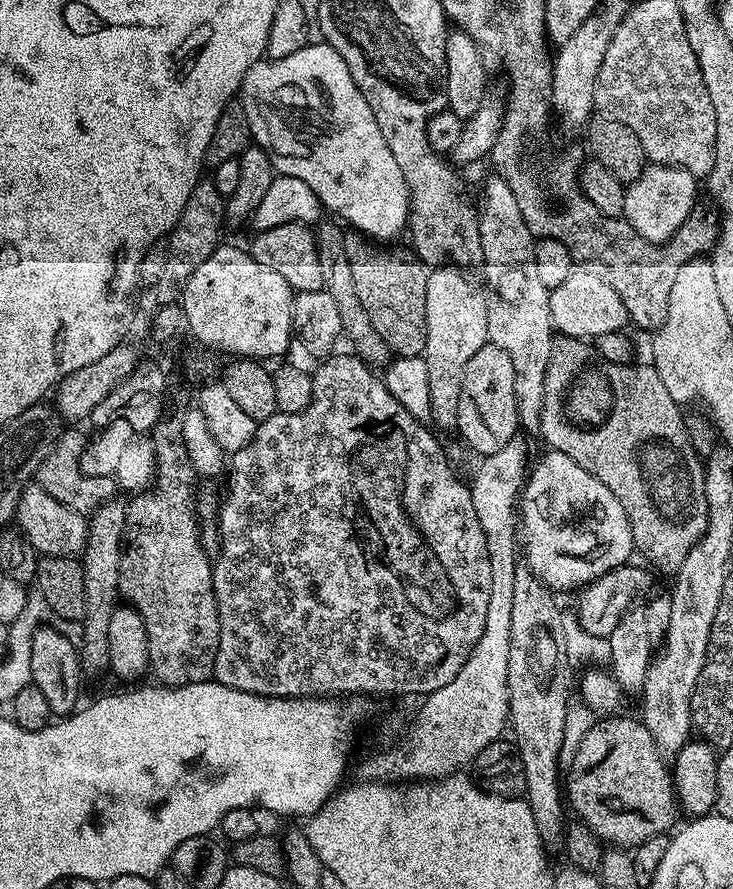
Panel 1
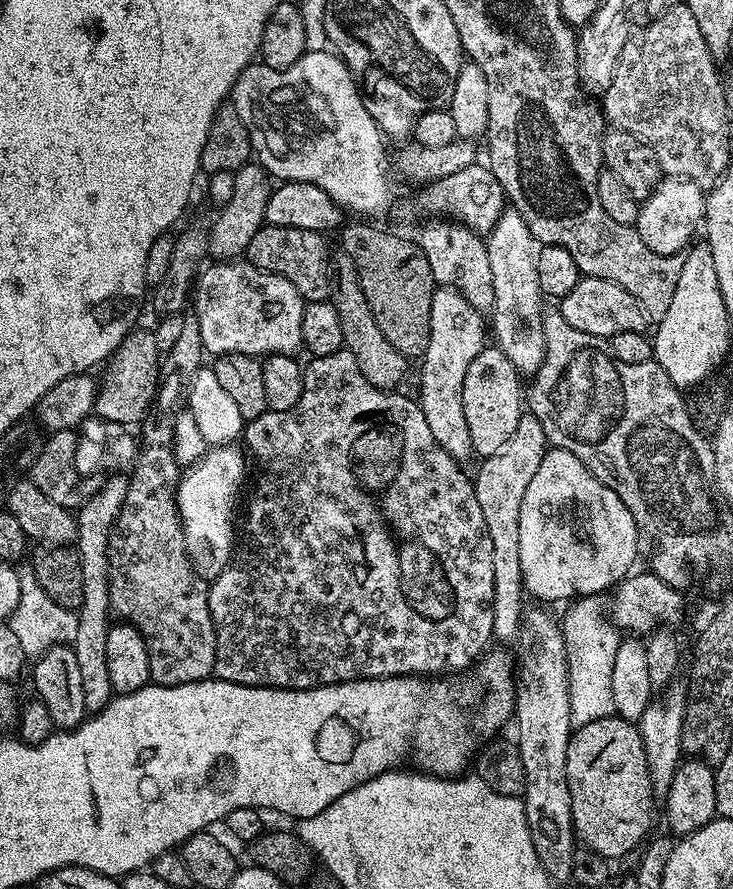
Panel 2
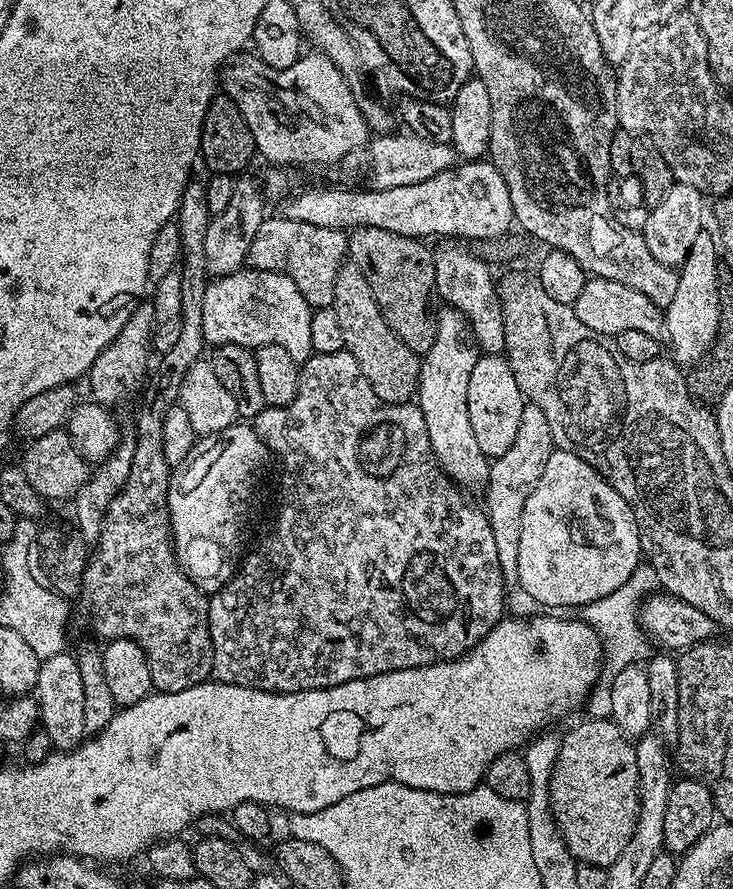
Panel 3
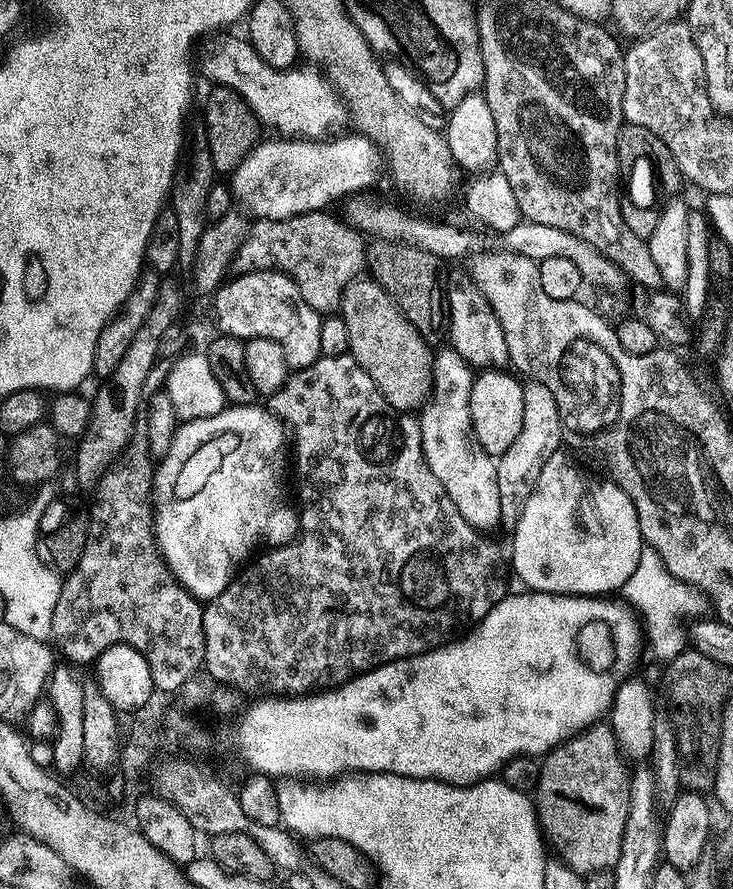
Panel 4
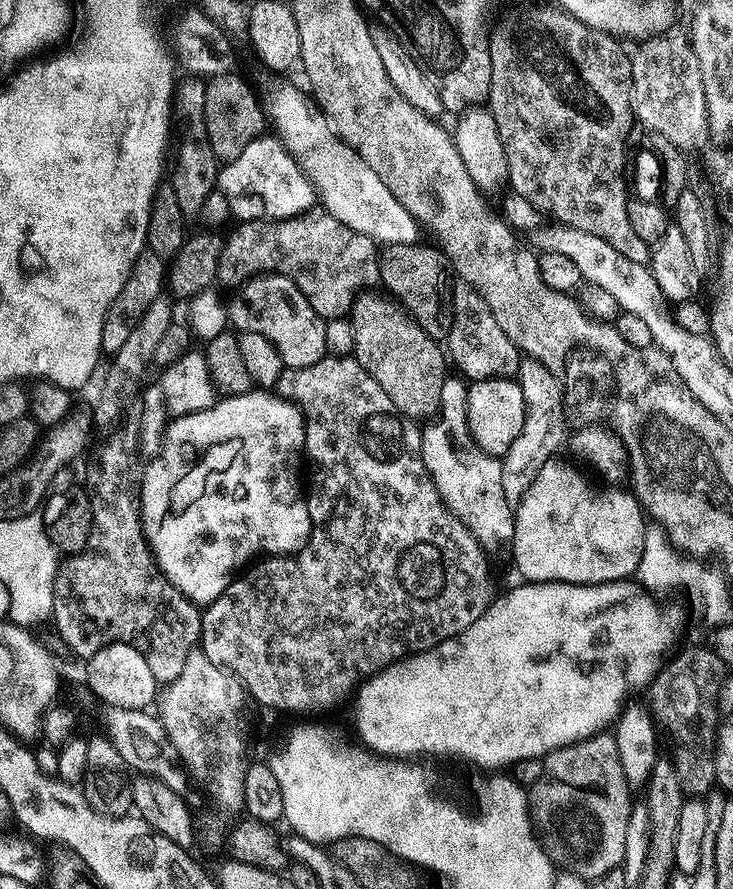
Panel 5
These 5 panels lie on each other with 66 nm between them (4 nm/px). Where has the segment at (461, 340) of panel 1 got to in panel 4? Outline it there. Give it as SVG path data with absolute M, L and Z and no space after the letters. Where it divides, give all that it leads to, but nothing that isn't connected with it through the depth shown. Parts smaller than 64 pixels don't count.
M444 346L432 358L432 393L428 403L419 413L422 450L434 478L442 482L446 494L458 512L475 528L492 530L500 524L498 502L498 474L496 460L476 441L472 434L470 418L470 390L474 379L472 365L465 362L462 354Z

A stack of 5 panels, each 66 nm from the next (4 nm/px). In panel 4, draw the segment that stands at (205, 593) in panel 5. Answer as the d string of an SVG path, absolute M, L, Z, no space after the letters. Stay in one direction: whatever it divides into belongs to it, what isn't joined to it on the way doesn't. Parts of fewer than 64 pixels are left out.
M226 406L218 415L202 420L189 420L181 423L176 429L176 437L170 446L170 450L159 461L158 467L154 472L156 541L160 546L160 552L164 555L165 562L170 566L170 570L176 576L176 580L190 595L195 596L196 599L201 602L213 600L218 594L222 594L222 590L226 590L226 586L237 575L241 565L261 547L261 545L259 546L260 540L264 543L264 546L279 546L289 543L289 541L297 535L296 512L288 505L288 500L284 497L283 425L279 419L276 421L266 409L260 407L261 406Z

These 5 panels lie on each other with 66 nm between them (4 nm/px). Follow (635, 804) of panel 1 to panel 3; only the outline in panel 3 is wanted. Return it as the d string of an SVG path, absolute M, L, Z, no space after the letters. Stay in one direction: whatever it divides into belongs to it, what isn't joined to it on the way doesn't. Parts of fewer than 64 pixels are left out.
M584 718L581 724L576 724L568 733L563 733L548 793L558 830L573 858L581 864L596 864L607 869L609 864L616 861L618 854L626 850L626 842L630 842L630 834L634 834L636 815L640 812L635 743L611 718Z

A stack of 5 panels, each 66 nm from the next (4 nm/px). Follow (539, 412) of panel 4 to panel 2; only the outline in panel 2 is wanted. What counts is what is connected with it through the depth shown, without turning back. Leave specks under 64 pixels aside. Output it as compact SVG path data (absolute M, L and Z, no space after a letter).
M531 414L518 418L518 427L509 440L495 454L479 461L480 469L474 472L478 506L482 506L482 519L486 522L486 534L490 534L490 546L494 550L494 626L493 637L498 641L511 641L520 628L520 618L525 609L526 593L522 578L522 557L518 546L518 522L522 514L522 498L526 498L526 486L538 474L542 458L550 445L542 430L542 422Z

